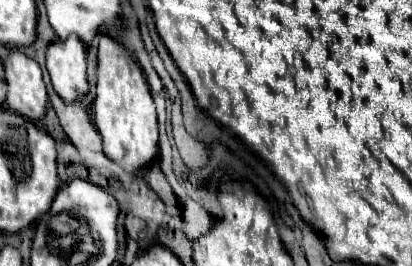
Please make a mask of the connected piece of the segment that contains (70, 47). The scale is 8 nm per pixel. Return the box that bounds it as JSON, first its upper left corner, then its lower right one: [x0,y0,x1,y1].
[46,36,88,104]

